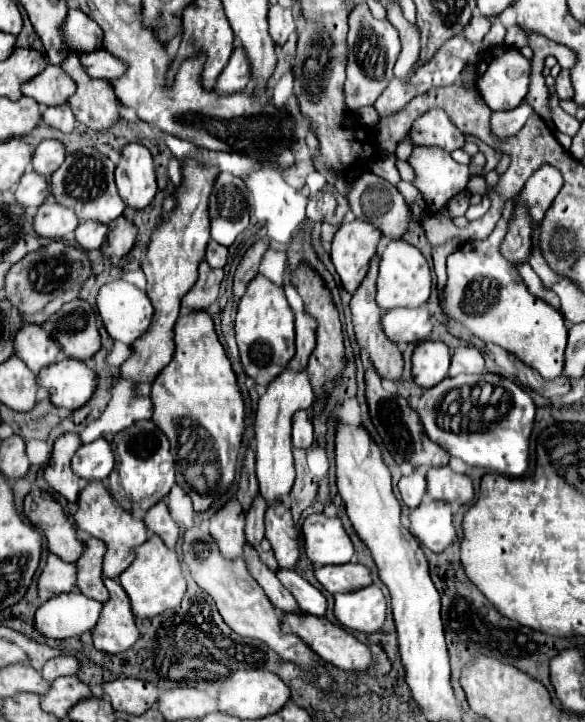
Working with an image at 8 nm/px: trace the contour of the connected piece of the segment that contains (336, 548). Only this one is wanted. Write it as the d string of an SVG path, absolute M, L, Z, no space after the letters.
M311 514L301 526L303 546L307 558L315 566L347 564L355 554L347 532L339 518L327 518L323 514Z

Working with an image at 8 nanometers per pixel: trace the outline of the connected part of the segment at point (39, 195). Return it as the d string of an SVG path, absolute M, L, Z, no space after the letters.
M27 170L15 190L15 198L23 208L37 208L49 196L49 182L45 176L37 176L37 172Z

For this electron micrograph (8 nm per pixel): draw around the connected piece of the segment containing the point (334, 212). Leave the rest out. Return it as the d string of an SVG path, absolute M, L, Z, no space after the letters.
M327 184L317 196L309 198L307 204L307 218L311 222L329 222L333 226L339 226L349 212L347 198L331 184Z

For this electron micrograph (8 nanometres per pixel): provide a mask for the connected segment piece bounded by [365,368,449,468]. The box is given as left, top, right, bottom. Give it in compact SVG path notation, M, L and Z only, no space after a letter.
M373 368L365 374L367 380L367 404L369 404L369 412L371 412L371 420L379 432L379 436L383 438L383 444L387 446L387 450L391 452L391 456L395 458L397 464L401 462L409 462L415 468L431 468L431 466L447 466L449 464L449 454L439 446L433 444L425 432L421 432L421 422L417 412L407 404L405 398L395 396L391 392L387 392L381 386L381 378L377 376L377 372L373 372Z

